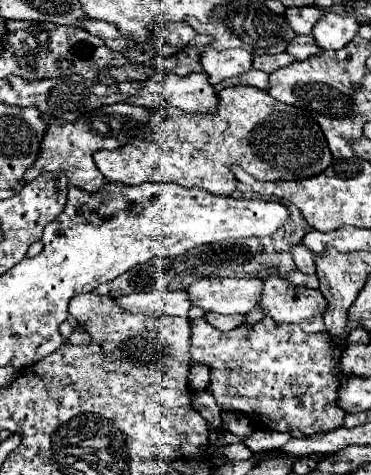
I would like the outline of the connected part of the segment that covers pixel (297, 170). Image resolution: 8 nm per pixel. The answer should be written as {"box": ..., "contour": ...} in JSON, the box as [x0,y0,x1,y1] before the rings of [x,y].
{"box":[94,87,332,195],"contour":[[[226,87],[216,93],[218,107],[214,113],[184,113],[176,107],[152,109],[154,115],[148,125],[132,137],[126,145],[114,151],[96,151],[94,163],[108,181],[120,181],[126,185],[140,185],[144,181],[174,181],[186,187],[200,187],[218,195],[232,195],[236,191],[236,179],[230,173],[230,165],[240,165],[254,179],[306,179],[318,175],[332,163],[328,143],[312,117],[302,115],[302,109],[284,105],[256,87]]]}

